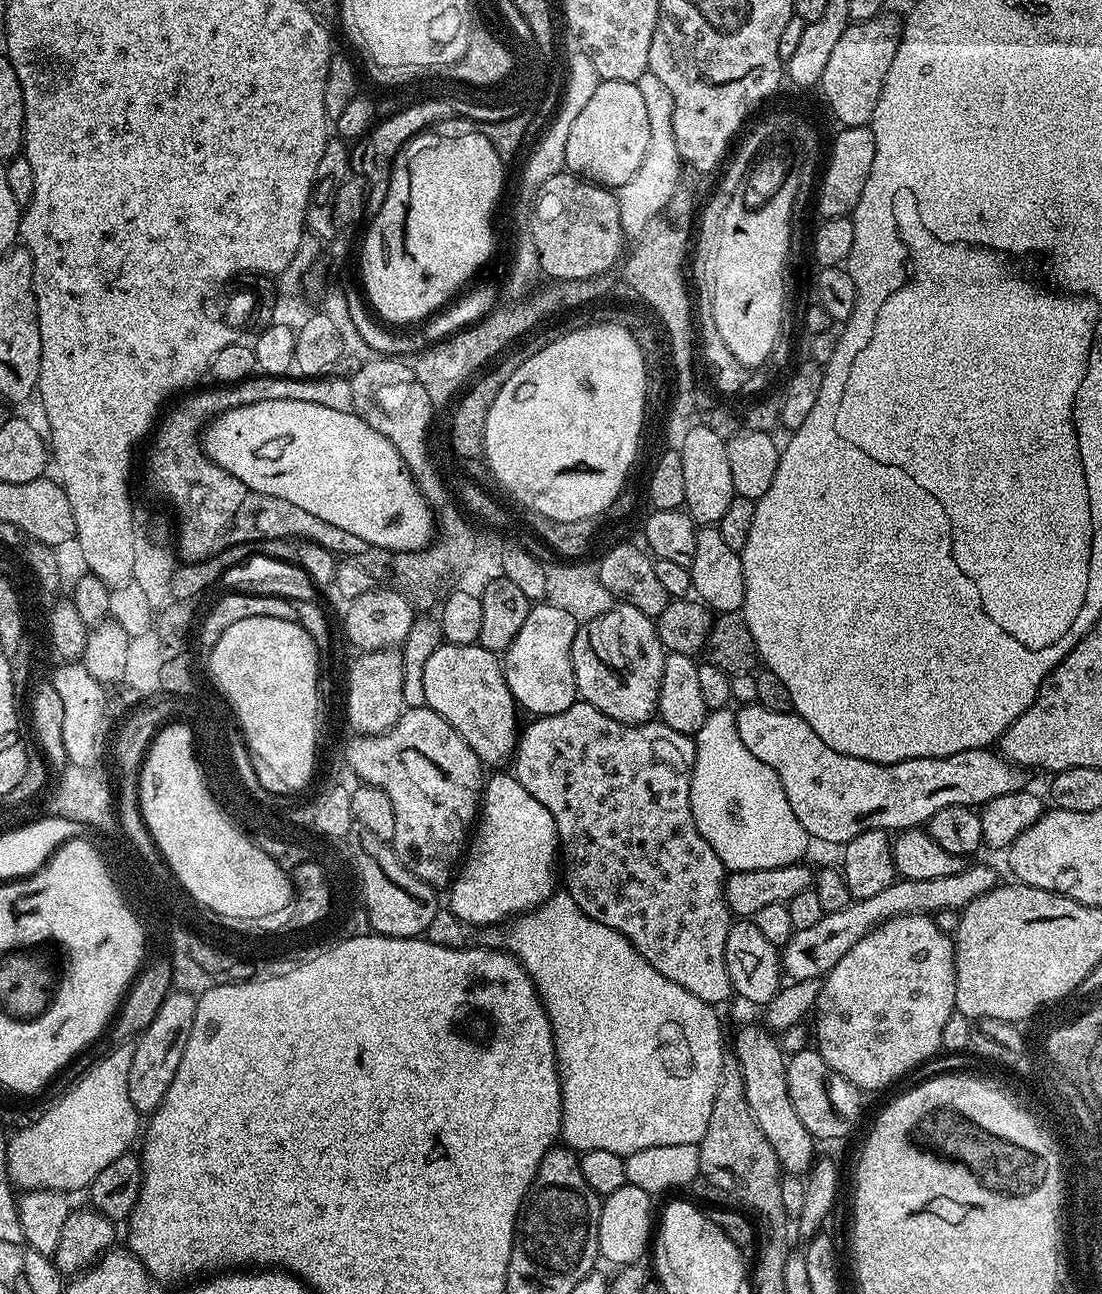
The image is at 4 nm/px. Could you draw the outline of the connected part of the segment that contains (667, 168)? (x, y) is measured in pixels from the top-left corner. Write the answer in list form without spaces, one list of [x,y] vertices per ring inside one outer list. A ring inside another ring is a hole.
[[[650,71],[644,72],[638,83],[646,102],[646,114],[650,118],[650,143],[646,146],[642,166],[638,166],[638,174],[618,189],[623,197],[624,224],[628,232],[640,232],[648,217],[664,204],[664,200],[676,193],[682,169],[678,146],[674,142],[674,98],[670,98],[670,90],[666,90],[662,81],[654,78]]]

